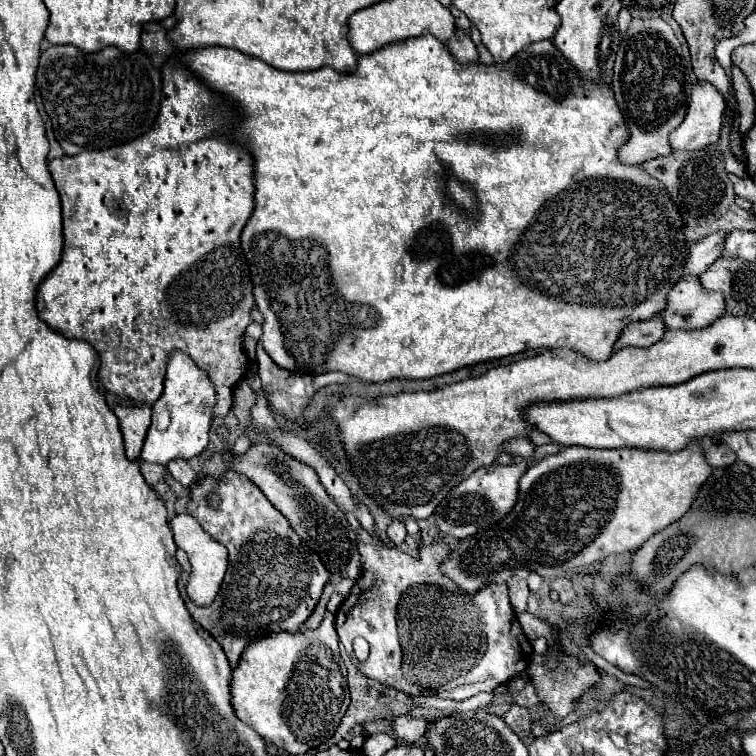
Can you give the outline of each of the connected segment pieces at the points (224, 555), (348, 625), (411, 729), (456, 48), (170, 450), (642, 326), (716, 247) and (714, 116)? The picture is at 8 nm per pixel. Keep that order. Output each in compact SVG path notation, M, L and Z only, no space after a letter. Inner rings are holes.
M178 514L172 518L170 522L172 534L174 534L174 542L178 548L182 548L188 554L192 572L188 578L188 596L192 598L192 602L196 602L198 606L208 606L214 596L218 594L218 588L224 580L226 574L226 566L228 566L228 552L222 544L218 544L210 534L206 534L202 530L202 526L190 516L190 514Z
M358 528L358 552L360 552L360 576L356 580L356 584L352 586L350 590L350 596L342 602L342 606L338 608L336 612L336 632L338 632L338 638L340 642L344 644L348 656L354 660L354 664L372 680L376 682L382 682L382 684L388 684L392 688L398 688L406 694L412 694L412 696L438 696L438 698L446 698L446 700L466 700L466 698L472 698L476 696L478 692L492 692L496 686L500 684L506 684L508 680L516 678L518 676L518 670L520 674L530 666L532 662L532 644L530 640L526 638L526 634L522 632L520 624L518 624L518 618L516 618L516 612L512 610L512 604L508 600L508 586L506 584L486 584L486 588L480 588L478 592L474 594L468 594L468 592L462 592L452 580L446 580L446 576L442 576L442 570L440 570L440 564L446 560L446 556L450 556L450 546L442 540L436 540L432 544L426 544L426 546L420 546L418 550L418 558L402 552L398 546L388 546L384 544L380 538L376 538L374 534L366 532L364 528ZM356 636L362 636L368 644L370 644L370 654L366 658L366 662L360 662L356 660L354 656L354 650L352 650L352 642Z
M410 714L406 716L396 716L394 722L392 722L392 732L394 732L394 738L398 742L410 742L410 744L416 744L420 742L420 738L424 736L426 732L426 720L422 718L414 718Z
M456 28L456 34L446 42L446 46L450 48L450 52L458 58L458 62L462 64L470 64L470 62L478 62L478 52L474 42L470 40L470 34L462 28Z
M172 352L164 380L164 392L152 406L152 426L148 430L140 458L166 466L174 458L190 460L198 456L208 444L208 428L214 402L214 386L208 380L208 374L200 370L190 360L190 356L182 352Z
M652 316L650 320L640 320L634 324L628 324L622 332L622 336L616 342L616 348L626 348L626 346L652 346L658 342L666 332L666 326L662 324L660 316Z
M716 232L706 236L706 240L692 244L690 256L686 262L686 272L692 276L700 276L722 254L724 240L726 240L726 232Z
M696 82L684 122L670 134L674 150L702 150L716 146L722 116L726 110L724 96L706 82Z

